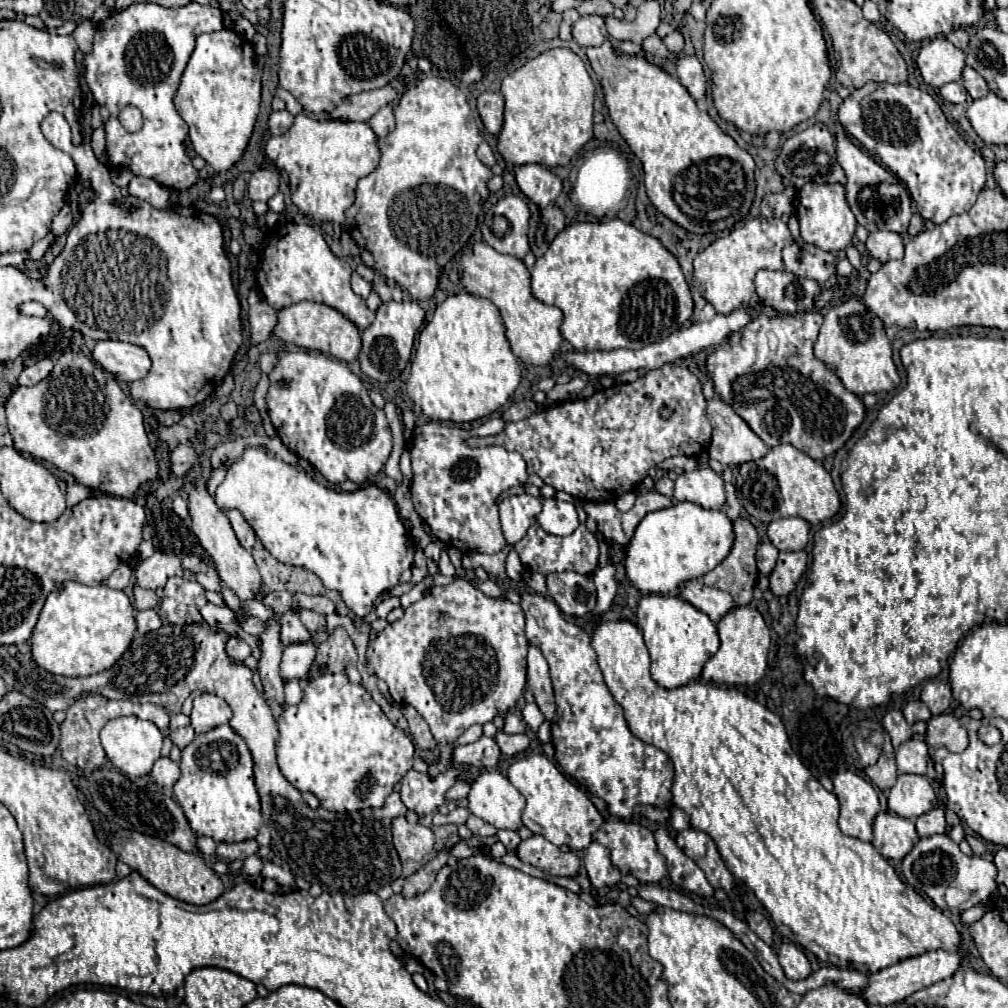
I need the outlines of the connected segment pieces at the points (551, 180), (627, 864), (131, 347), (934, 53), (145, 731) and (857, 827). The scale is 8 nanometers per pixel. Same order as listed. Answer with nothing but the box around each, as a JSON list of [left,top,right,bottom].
[[515,164,563,208],[593,820,667,884],[93,340,151,382],[917,36,965,88],[101,716,163,778],[833,772,881,842]]

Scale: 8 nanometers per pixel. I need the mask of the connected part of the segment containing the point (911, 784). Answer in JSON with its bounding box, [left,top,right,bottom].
[889,774,937,818]

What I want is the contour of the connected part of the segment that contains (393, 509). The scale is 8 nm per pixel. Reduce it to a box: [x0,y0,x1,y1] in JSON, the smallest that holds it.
[215,448,413,618]

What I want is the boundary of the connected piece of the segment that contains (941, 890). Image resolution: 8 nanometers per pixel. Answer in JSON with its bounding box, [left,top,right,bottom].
[901,834,997,912]

